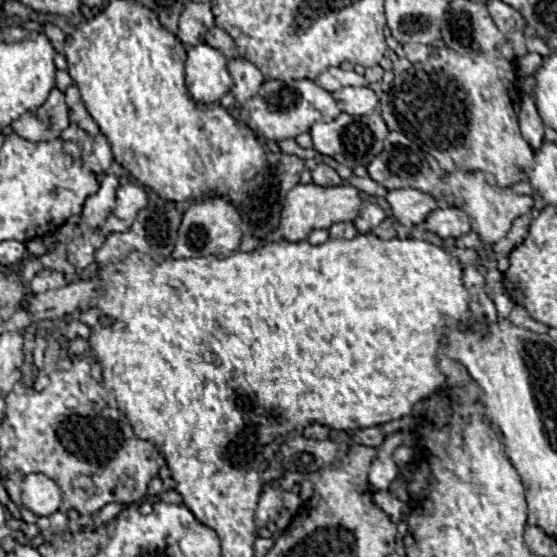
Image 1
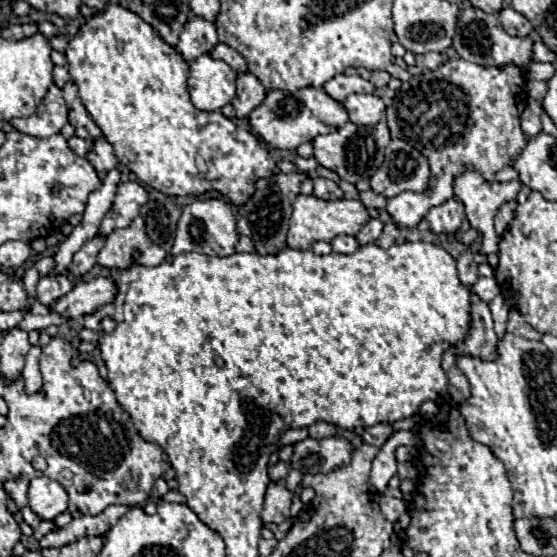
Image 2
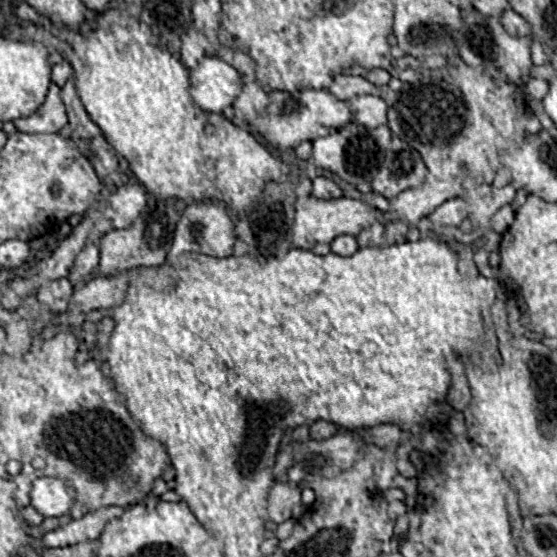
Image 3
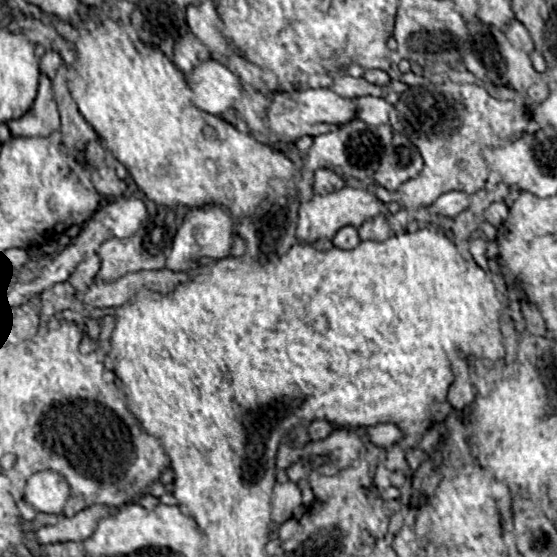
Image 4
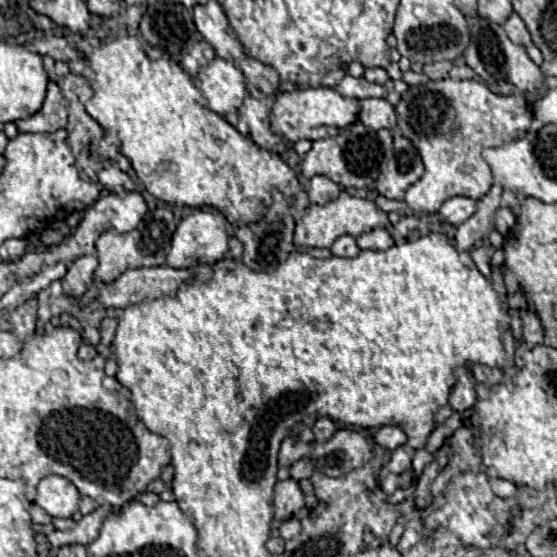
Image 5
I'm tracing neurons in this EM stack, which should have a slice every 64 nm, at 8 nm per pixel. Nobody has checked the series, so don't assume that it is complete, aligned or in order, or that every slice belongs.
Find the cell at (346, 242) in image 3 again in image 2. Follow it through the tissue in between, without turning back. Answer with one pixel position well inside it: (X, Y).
(345, 244)

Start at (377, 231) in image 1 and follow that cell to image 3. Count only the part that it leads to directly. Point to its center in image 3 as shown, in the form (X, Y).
(397, 231)

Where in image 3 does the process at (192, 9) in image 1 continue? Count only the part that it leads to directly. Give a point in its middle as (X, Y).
(199, 43)

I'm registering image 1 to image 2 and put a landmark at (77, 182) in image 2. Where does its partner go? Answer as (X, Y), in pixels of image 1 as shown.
(75, 184)

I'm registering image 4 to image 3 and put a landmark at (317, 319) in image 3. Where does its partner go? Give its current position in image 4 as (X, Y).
(314, 319)

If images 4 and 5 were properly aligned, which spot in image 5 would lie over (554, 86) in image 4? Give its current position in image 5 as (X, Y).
(553, 81)

